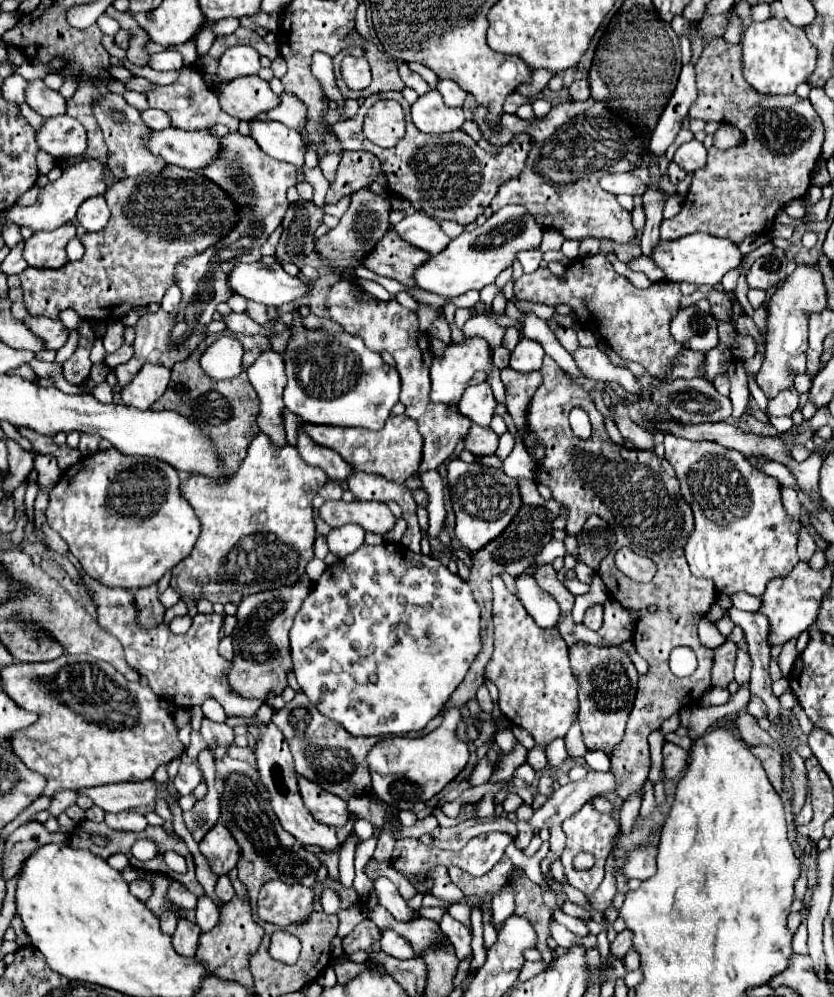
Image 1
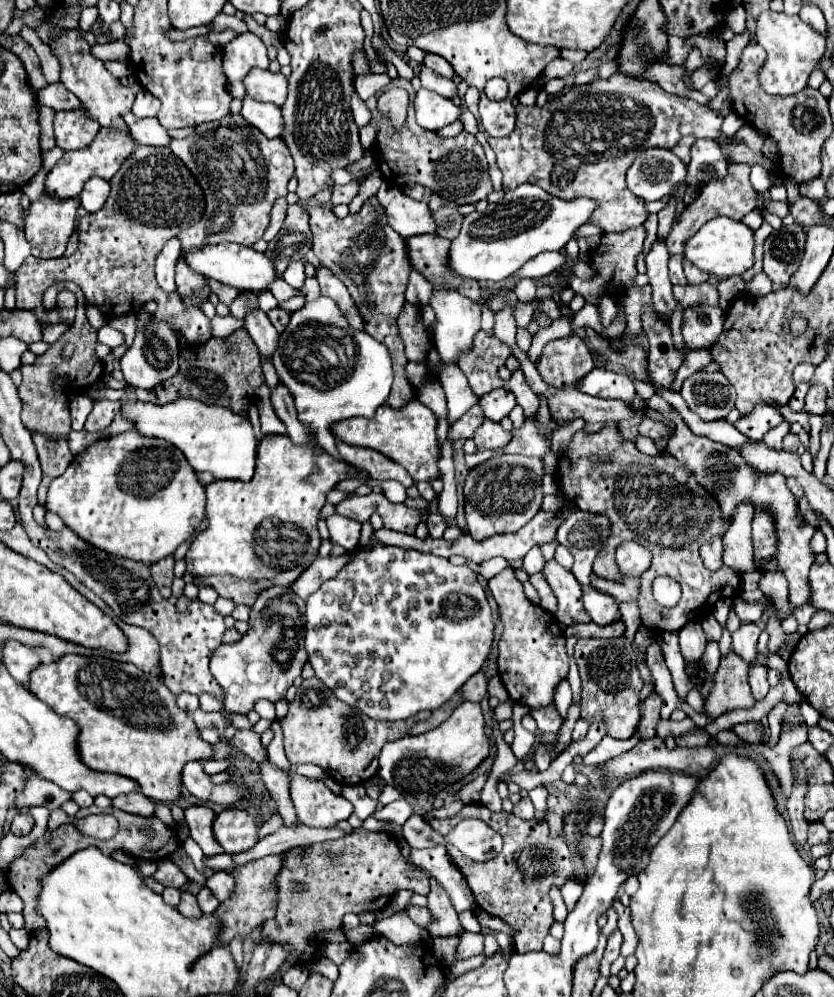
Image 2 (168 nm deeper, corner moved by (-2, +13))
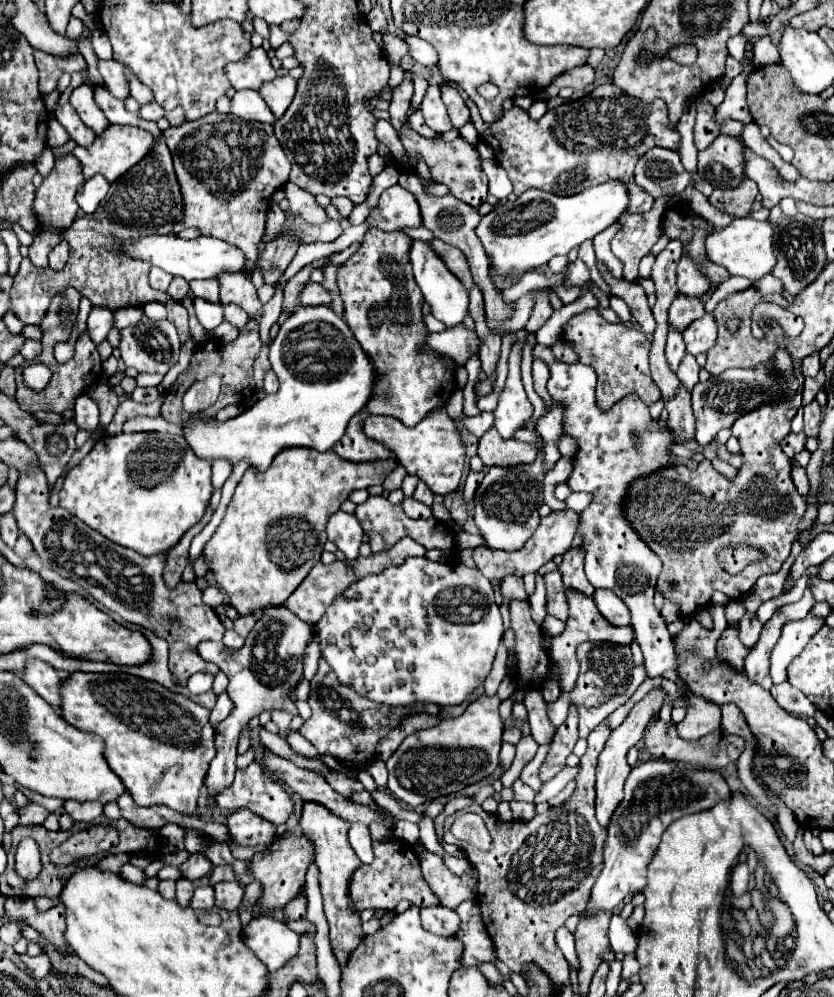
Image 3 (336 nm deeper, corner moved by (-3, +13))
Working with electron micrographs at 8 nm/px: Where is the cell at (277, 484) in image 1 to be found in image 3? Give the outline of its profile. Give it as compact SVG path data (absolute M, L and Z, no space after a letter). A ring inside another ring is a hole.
M283 449L265 473L255 473L253 469L247 469L235 489L231 503L227 505L221 525L203 549L205 563L209 565L215 581L227 593L229 605L235 607L241 615L249 615L255 609L285 603L311 571L311 567L319 563L323 543L327 541L327 519L335 511L339 511L339 505L349 497L351 491L381 485L389 471L393 471L393 467L393 463L385 461L349 463L337 457L335 451L321 453L315 449Z

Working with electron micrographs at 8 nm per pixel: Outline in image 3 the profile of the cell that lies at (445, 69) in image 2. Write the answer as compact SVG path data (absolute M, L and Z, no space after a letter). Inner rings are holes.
M407 37L405 39L411 47L411 57L415 61L419 61L421 65L425 67L435 67L437 65L437 51L433 49L433 45L429 45L427 41L423 39L417 39L417 37Z

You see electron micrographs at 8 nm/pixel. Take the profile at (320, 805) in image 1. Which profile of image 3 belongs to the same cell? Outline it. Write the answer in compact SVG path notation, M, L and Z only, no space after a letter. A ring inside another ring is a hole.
M313 801L303 803L299 825L315 849L315 863L321 871L319 881L321 881L321 893L323 893L323 903L325 903L325 915L329 921L329 931L331 931L333 953L339 959L341 967L345 967L349 953L363 941L359 915L353 913L353 909L349 909L351 899L347 895L347 883L349 883L353 871L361 865L359 857L355 855L355 851L347 839L347 831L351 825L349 825L349 821L341 821L341 817L333 817L333 813L329 813L329 809L323 809L321 805L317 805Z

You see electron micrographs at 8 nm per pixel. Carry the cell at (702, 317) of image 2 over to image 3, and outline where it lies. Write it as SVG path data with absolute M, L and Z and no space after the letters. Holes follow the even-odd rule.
M707 313L705 317L693 321L693 325L689 325L689 329L683 331L683 339L687 345L687 353L707 353L717 341L717 323L713 313Z

